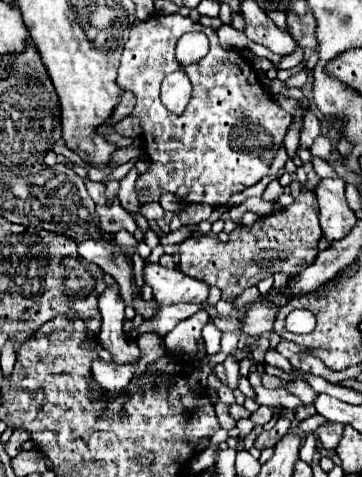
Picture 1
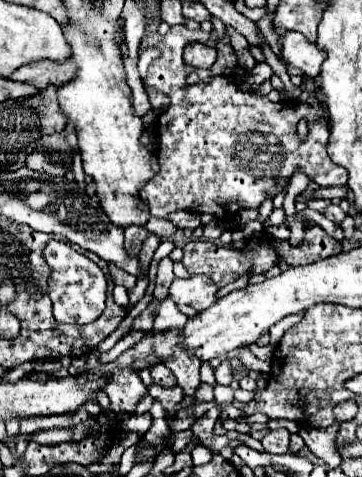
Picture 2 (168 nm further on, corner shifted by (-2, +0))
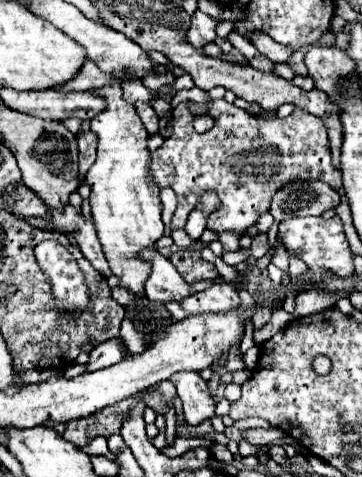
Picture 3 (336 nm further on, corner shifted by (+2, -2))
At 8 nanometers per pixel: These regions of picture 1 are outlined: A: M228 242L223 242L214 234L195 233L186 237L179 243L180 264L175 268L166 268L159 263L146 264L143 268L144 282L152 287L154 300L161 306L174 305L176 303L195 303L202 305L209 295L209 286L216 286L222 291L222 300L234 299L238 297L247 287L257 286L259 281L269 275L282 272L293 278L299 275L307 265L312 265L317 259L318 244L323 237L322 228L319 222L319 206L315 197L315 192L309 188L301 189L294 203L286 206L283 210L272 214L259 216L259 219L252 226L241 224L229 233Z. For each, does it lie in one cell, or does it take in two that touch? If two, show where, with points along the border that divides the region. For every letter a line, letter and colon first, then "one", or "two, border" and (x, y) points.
A: two, border (176, 267), (187, 275), (199, 278), (209, 285)

